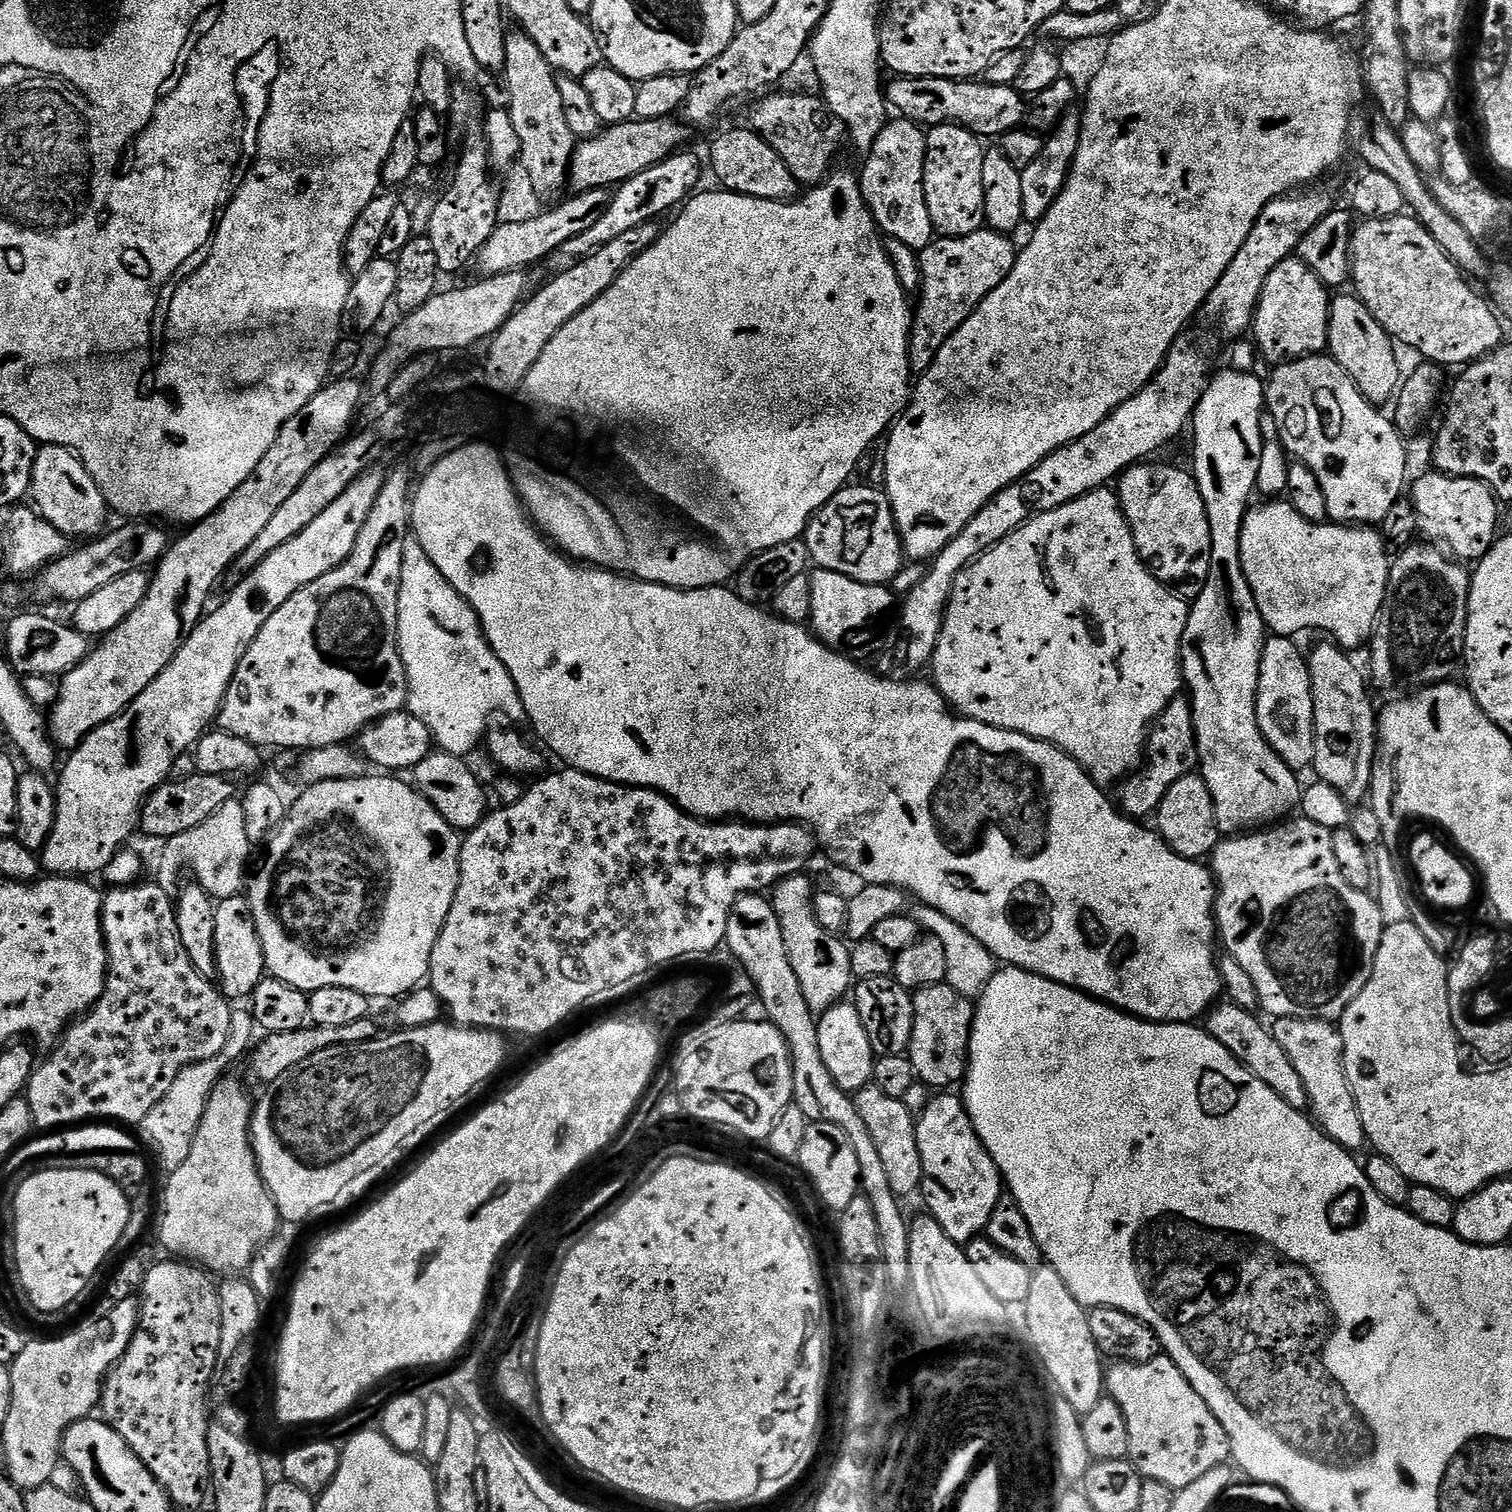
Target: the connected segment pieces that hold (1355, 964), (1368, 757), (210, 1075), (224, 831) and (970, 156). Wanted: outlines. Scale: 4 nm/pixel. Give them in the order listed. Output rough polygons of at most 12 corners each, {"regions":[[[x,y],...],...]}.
{"regions":[[[1333,830],[1221,839],[1224,952],[1269,1017],[1339,1021],[1386,927]],[[1335,642],[1307,657],[1314,772],[1367,797],[1378,751],[1369,681]],[[233,1011],[224,1049],[189,1064],[139,1124],[165,1173],[190,1155],[210,1094],[253,1047],[251,1011]],[[239,799],[167,837],[158,883],[188,867],[209,896],[241,895],[254,842]],[[927,129],[924,193],[941,237],[985,227],[981,137]]]}

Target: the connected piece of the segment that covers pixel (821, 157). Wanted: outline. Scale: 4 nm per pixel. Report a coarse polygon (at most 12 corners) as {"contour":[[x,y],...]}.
{"contour":[[775,92],[750,127],[801,185],[833,171],[846,126],[819,95]]}

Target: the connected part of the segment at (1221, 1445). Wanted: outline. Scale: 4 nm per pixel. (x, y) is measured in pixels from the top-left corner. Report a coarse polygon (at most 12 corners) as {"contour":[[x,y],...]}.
{"contour":[[1161,1354],[1106,1392],[1144,1479],[1179,1490],[1229,1463],[1222,1422]]}

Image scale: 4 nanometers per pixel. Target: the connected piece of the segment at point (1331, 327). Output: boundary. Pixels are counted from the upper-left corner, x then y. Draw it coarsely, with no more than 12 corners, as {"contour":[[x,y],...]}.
{"contour":[[1359,296],[1331,297],[1328,347],[1372,404],[1402,387],[1398,351]]}

